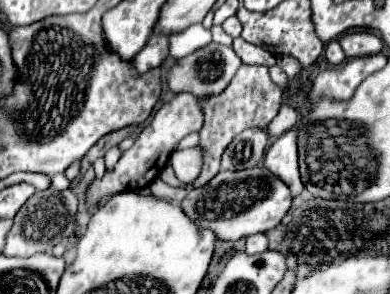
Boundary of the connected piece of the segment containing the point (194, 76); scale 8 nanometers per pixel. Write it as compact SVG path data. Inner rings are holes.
M217 43L207 45L205 49L199 49L175 63L175 67L169 71L169 87L175 93L187 91L197 95L199 99L207 99L211 95L219 95L233 79L237 69L243 65L243 61L237 57L237 53L231 47L223 47Z

